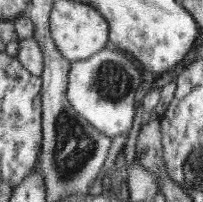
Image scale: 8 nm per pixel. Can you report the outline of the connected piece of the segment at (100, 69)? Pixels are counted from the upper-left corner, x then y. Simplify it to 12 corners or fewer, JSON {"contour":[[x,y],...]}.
{"contour":[[117,48],[71,64],[67,100],[101,134],[129,133],[141,68]]}

